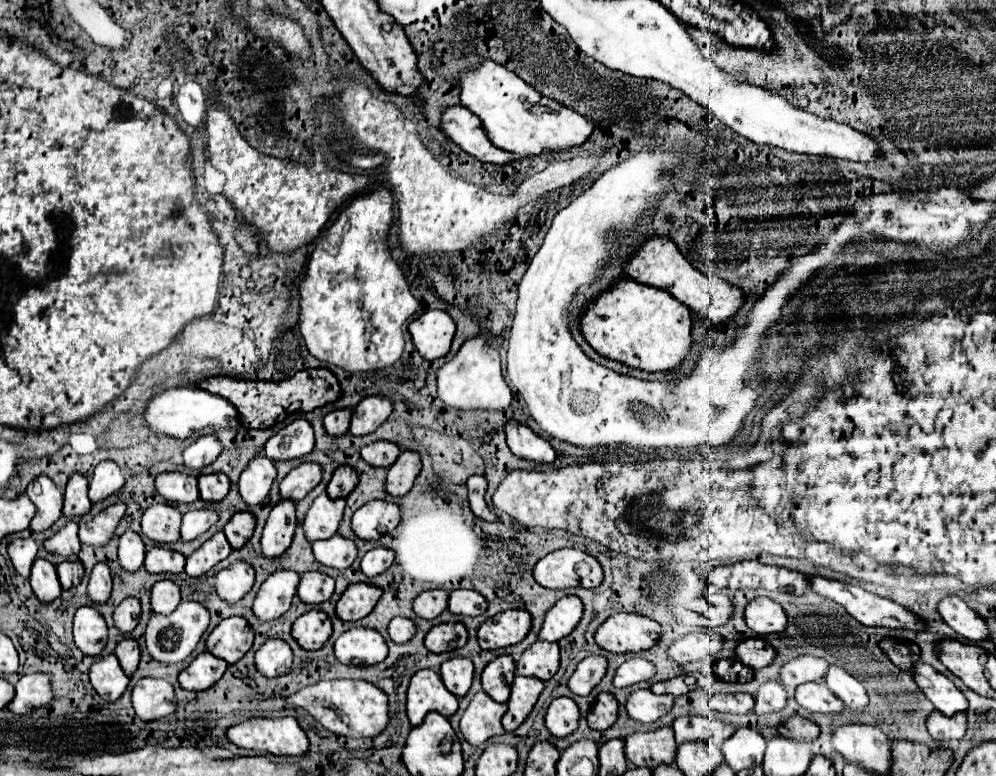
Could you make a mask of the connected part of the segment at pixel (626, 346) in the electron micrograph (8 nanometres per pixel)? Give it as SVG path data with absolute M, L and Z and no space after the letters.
M616 278L580 316L580 332L598 354L646 372L672 370L686 358L690 326L690 310L668 292L624 278Z

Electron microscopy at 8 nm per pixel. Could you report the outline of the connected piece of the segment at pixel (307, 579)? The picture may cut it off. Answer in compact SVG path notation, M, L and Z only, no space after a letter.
M306 572L302 574L300 586L298 586L298 598L306 604L322 604L326 602L334 592L334 578L322 574L322 572Z

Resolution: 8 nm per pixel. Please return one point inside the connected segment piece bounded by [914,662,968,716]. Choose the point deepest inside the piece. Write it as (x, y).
(947, 698)

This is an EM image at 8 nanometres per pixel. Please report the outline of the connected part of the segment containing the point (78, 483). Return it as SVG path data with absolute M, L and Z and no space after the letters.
M74 474L66 486L64 494L64 516L84 516L90 512L90 498L88 498L88 480L82 474Z

